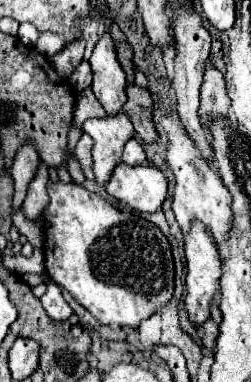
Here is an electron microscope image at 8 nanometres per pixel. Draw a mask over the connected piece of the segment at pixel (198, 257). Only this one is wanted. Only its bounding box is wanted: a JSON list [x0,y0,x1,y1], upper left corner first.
[183,224,221,328]

